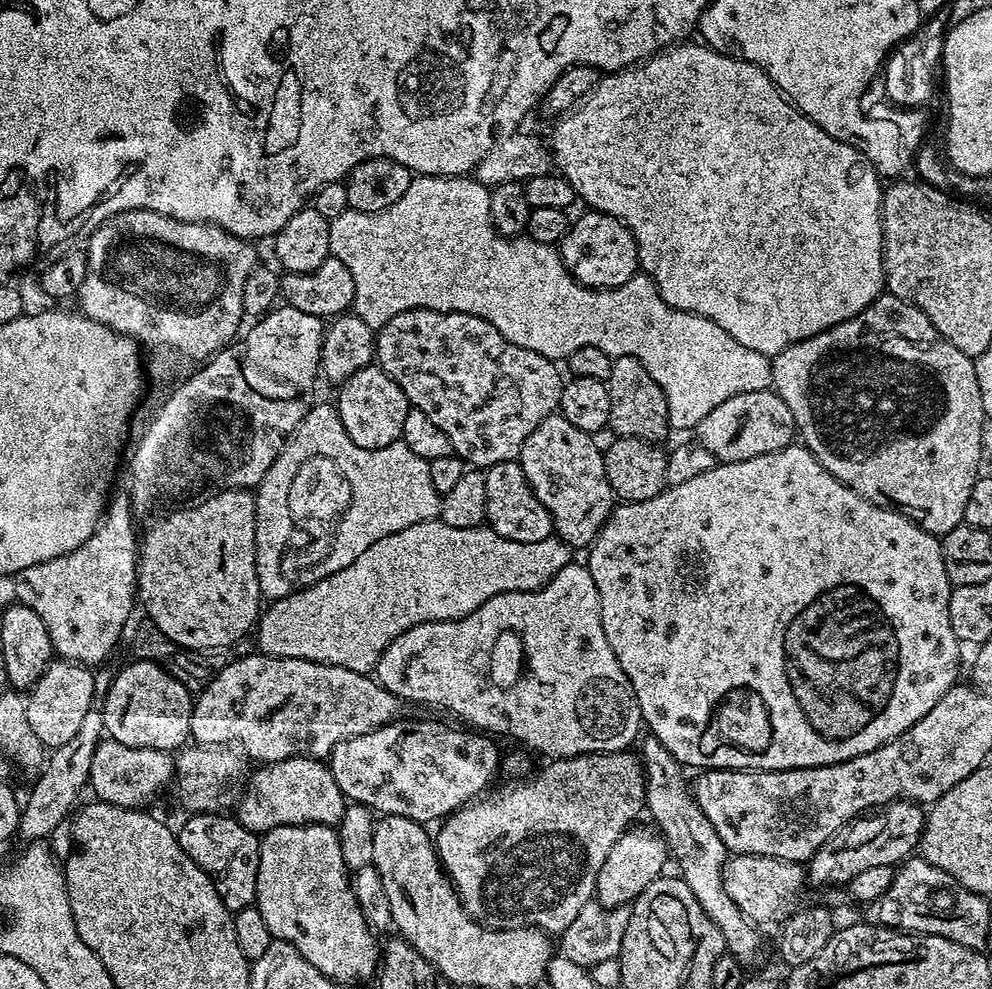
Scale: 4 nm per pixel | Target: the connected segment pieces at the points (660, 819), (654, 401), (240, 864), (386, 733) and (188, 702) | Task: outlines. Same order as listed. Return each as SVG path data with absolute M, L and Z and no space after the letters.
M645 735L639 744L638 755L644 766L644 802L646 812L652 815L651 823L668 843L671 859L674 864L676 860L680 867L680 879L686 882L686 886L690 886L690 890L694 890L694 898L698 898L702 910L706 910L710 922L714 922L714 926L722 930L726 951L741 964L751 965L751 960L760 948L760 936L755 932L757 929L745 920L742 910L734 906L730 894L726 894L724 889L722 873L730 859L728 847L724 845L722 838L718 838L718 830L710 826L710 818L702 814L692 794L689 777L684 777L685 765L679 764L656 736Z
M617 356L612 361L610 378L606 381L610 394L610 418L608 428L616 436L638 438L651 444L663 445L670 433L668 422L668 403L666 394L654 378L650 378L650 370L638 362L633 356Z
M197 812L187 817L181 828L176 832L176 841L186 850L194 863L203 870L210 878L214 890L218 890L218 898L234 914L241 912L243 908L250 908L255 905L256 891L258 890L258 862L260 861L260 841L261 837L257 833L246 830L240 821L232 814L221 814L219 812Z
M401 718L378 730L370 730L370 734L358 734L338 742L326 763L345 801L364 804L376 814L401 816L421 822L440 822L451 816L456 809L473 803L485 791L483 788L495 778L496 771L499 773L502 768L502 752L496 749L497 741L491 735L460 728L451 728L440 720Z
M137 659L131 663L113 675L110 690L102 697L104 731L122 746L175 753L189 743L192 734L193 693L156 664Z

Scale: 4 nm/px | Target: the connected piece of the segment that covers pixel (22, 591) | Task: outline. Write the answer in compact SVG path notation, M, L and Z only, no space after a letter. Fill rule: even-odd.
M120 490L120 492L113 491L110 499L106 504L106 511L96 526L96 532L90 537L86 538L86 542L82 542L82 546L78 546L74 550L70 550L66 554L62 554L58 558L50 558L46 562L38 562L34 566L26 566L26 570L16 573L16 585L18 586L18 594L16 595L19 603L30 606L30 610L34 610L34 614L38 614L38 618L48 620L46 628L52 628L51 636L56 636L56 643L60 644L60 648L64 648L64 652L76 652L76 656L92 656L92 660L96 665L96 656L100 656L103 661L107 661L111 657L112 647L120 640L120 635L124 632L124 627L128 624L128 619L132 616L132 603L135 605L138 600L138 593L136 591L136 570L138 567L138 532L136 536L136 528L132 522L132 511L134 505L127 491Z

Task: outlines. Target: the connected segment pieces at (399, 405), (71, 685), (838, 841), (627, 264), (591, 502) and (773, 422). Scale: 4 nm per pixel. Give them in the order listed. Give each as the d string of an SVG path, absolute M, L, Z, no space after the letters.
M379 366L358 370L358 374L339 385L337 392L340 393L337 394L336 400L334 399L334 407L354 446L378 450L400 440L402 422L406 422L410 405L398 382L394 382L394 378L387 376Z
M61 658L53 659L42 678L38 678L38 682L26 696L26 719L30 721L34 735L38 737L38 742L44 744L45 749L55 750L66 746L66 742L70 742L70 738L78 734L82 718L86 718L86 710L93 708L97 699L95 681L91 667Z
M895 800L857 816L839 828L826 842L822 842L819 850L807 861L807 879L817 880L820 884L832 884L828 886L844 886L854 878L854 874L862 874L862 870L870 870L874 866L899 865L919 849L925 815L921 805L911 800Z
M584 210L577 220L575 217L560 240L558 251L569 274L588 288L617 288L622 282L630 282L640 268L634 234L621 220L605 212Z
M553 414L538 422L538 430L522 442L518 457L526 482L550 514L555 535L572 550L584 550L591 545L614 507L604 454L601 445L592 440L595 439L589 433L566 422L564 416Z
M763 388L746 394L734 394L734 398L726 398L726 402L714 406L714 410L710 410L710 414L706 414L706 418L702 418L702 422L696 425L694 435L696 435L695 439L698 443L706 446L706 450L710 450L710 454L714 454L717 462L733 464L789 447L793 443L797 431L794 414L790 414L790 406L786 406L786 402L782 402L782 398L776 391Z

